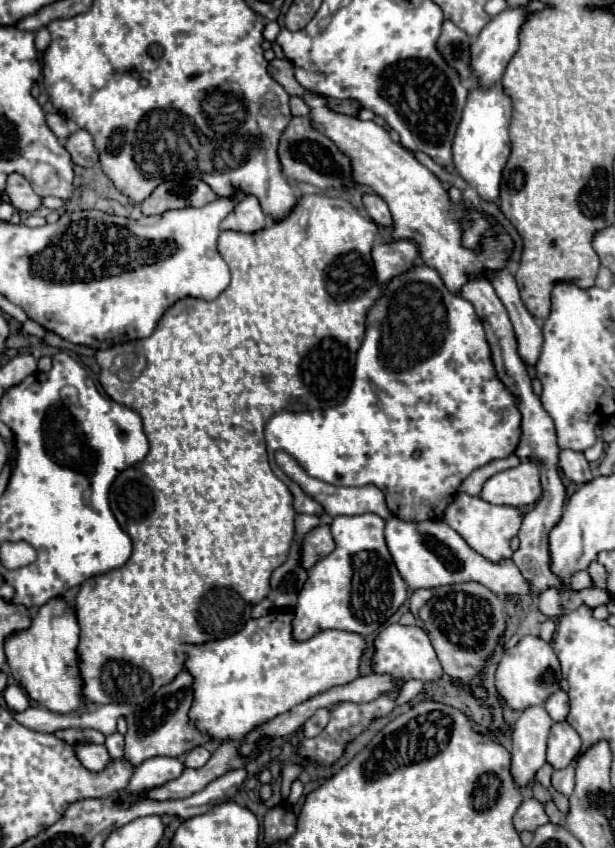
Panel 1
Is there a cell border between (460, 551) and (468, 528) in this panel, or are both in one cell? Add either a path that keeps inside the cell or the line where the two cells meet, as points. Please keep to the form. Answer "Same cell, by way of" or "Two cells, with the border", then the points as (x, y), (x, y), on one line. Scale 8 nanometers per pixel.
Two cells, with the border (443, 520), (449, 527), (455, 529), (465, 539), (467, 545), (473, 551), (479, 553), (479, 555), (483, 555), (483, 557), (491, 561), (512, 558)

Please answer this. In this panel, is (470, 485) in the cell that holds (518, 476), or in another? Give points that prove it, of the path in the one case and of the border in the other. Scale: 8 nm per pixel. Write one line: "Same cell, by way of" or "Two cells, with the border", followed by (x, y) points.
Two cells, with the border (480, 496), (483, 485), (493, 475), (513, 467), (518, 467), (523, 458)

